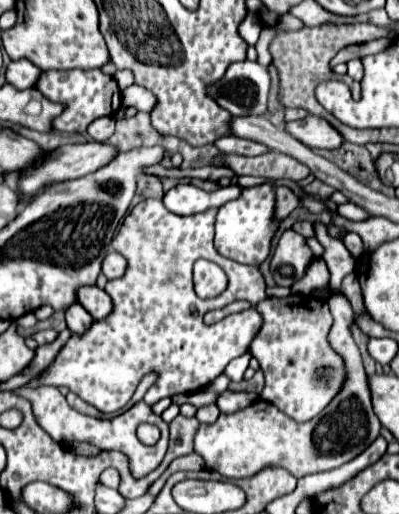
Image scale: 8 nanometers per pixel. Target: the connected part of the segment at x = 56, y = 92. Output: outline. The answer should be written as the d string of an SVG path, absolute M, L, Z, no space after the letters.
M89 69L89 71L43 71L35 83L35 87L47 97L49 101L61 101L67 103L67 109L53 119L53 131L61 133L85 133L89 123L99 117L113 117L117 109L121 107L121 91L113 77L101 73L101 69Z

